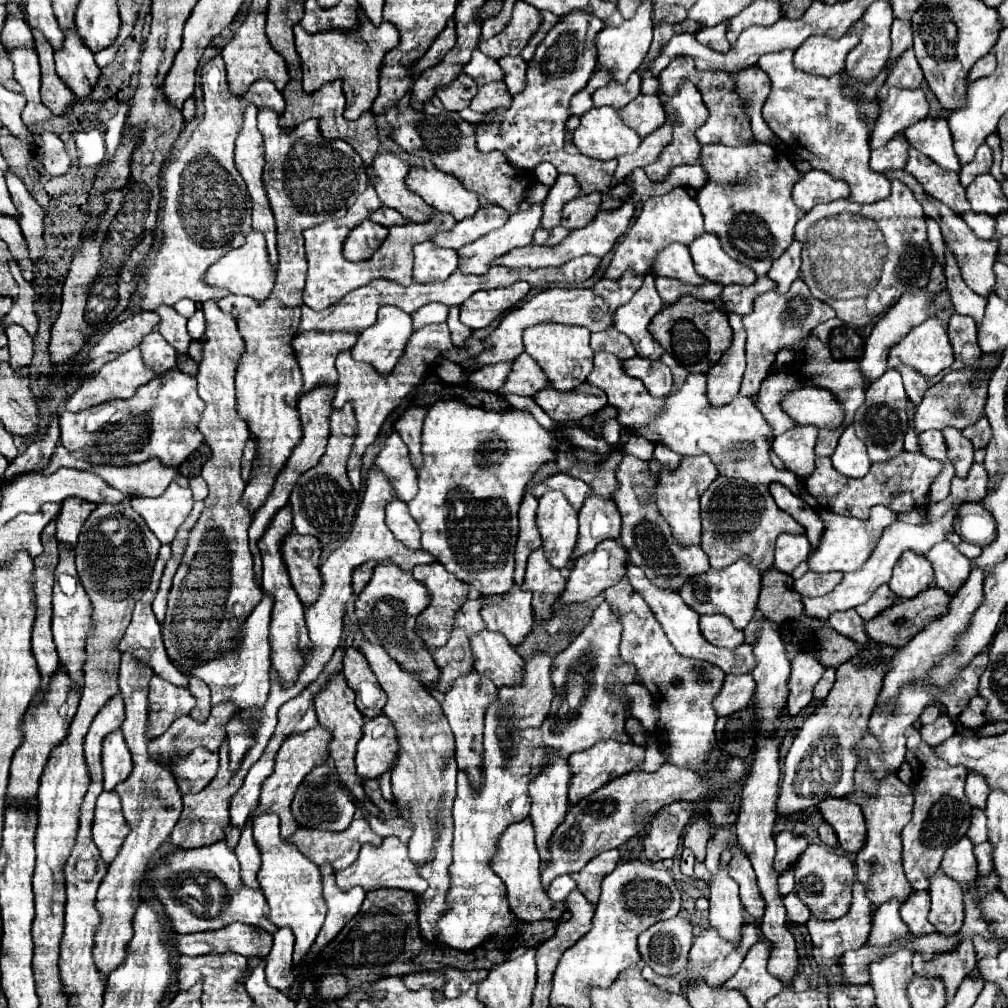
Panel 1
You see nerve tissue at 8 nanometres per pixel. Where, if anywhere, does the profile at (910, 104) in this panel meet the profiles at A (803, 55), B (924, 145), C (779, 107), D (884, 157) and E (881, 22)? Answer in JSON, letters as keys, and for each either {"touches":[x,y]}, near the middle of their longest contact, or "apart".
{"A":"apart","B":{"touches":[914,124]},"C":{"touches":[869,142]},"D":{"touches":[886,142]},"E":"apart"}

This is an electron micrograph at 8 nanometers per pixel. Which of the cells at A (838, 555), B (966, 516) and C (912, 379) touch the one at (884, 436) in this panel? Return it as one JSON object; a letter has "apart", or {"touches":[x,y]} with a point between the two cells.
{"A":"apart","B":"apart","C":{"touches":[903,385]}}

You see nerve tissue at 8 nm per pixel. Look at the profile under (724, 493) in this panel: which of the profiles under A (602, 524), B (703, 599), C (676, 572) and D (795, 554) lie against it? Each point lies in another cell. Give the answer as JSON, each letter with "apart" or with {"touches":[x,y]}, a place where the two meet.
{"A":"apart","B":{"touches":[735,561]},"C":{"touches":[706,555]},"D":{"touches":[776,540]}}

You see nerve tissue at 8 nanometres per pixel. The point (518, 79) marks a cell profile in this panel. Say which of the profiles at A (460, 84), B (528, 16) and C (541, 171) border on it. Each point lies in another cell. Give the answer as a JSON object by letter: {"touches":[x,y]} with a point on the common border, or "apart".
{"A":"apart","B":{"touches":[510,55]},"C":"apart"}

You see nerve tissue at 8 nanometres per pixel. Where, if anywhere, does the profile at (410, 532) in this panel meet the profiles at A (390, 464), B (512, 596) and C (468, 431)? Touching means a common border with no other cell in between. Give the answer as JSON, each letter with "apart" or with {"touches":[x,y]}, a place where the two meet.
{"A":{"touches":[402,500]},"B":"apart","C":{"touches":[417,524]}}

